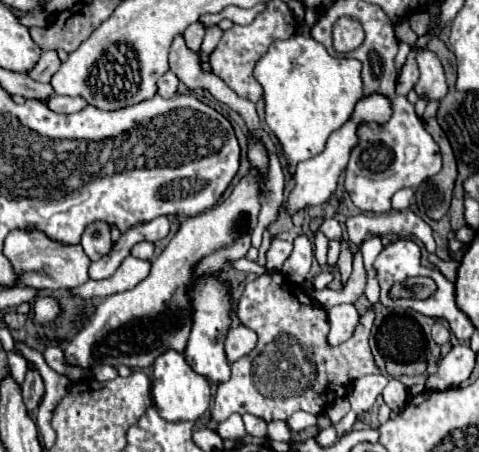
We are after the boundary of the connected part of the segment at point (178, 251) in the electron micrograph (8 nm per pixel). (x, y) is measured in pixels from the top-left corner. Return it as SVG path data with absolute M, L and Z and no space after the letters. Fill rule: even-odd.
M251 167L249 173L239 181L239 185L233 187L231 195L225 201L221 201L221 205L215 205L215 207L207 209L205 213L185 219L181 223L179 231L169 241L169 245L163 249L163 253L153 261L151 273L147 279L143 279L137 287L133 287L129 291L115 293L115 295L103 299L97 305L97 311L91 317L91 321L65 347L65 361L71 367L75 365L81 369L93 369L99 365L111 365L111 367L127 365L131 369L147 369L153 363L153 359L157 355L161 355L161 351L167 351L167 349L183 351L187 337L189 337L191 313L193 313L193 309L189 307L189 299L187 299L187 283L197 275L221 271L225 267L225 263L231 259L245 257L247 249L251 247L251 233L257 227L257 215L261 211L263 183L265 183L265 175L259 169Z

